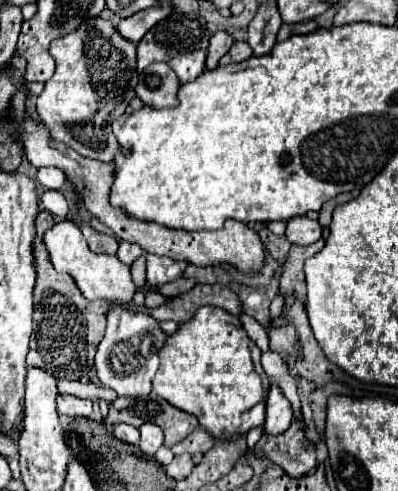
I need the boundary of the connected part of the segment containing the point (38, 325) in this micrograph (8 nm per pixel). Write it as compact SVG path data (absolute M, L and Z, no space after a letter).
M42 211L36 217L36 237L34 237L34 267L36 267L36 287L34 287L34 331L30 339L28 367L38 367L48 371L56 379L80 379L94 369L96 349L104 337L104 319L108 303L96 301L88 303L68 275L54 271L48 253L44 251L42 235L54 225L50 213Z

